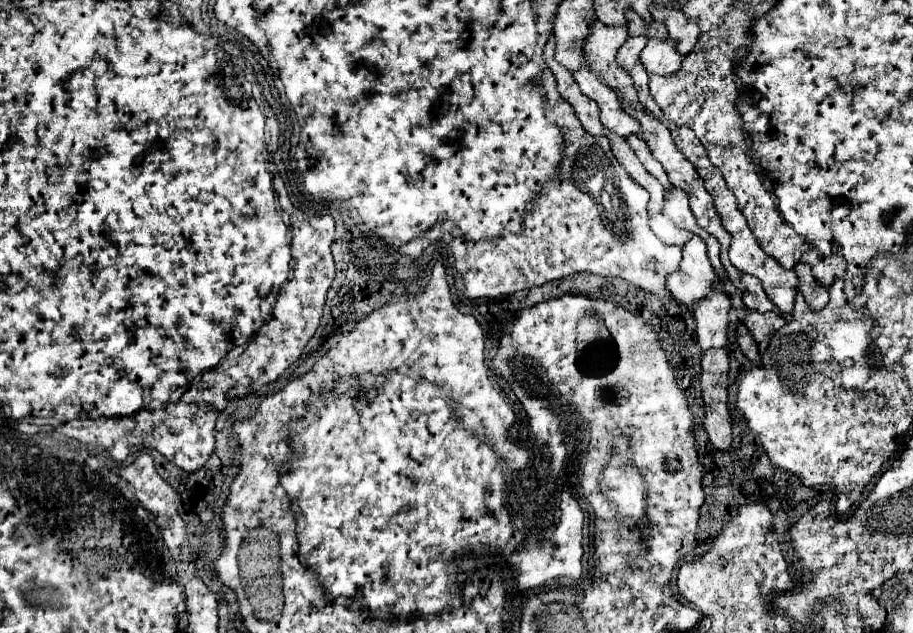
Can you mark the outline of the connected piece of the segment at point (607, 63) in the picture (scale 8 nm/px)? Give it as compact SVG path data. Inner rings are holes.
M594 19L588 29L590 35L586 39L586 55L588 61L594 65L594 73L598 73L598 77L602 77L612 89L616 89L624 101L640 109L636 91L632 87L632 77L616 63L616 53L628 39L628 27L604 25Z

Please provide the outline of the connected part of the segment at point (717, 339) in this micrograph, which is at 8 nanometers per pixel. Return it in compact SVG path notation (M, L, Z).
M712 293L694 303L692 315L696 319L696 333L702 351L710 347L726 345L726 327L728 327L730 297L726 293Z

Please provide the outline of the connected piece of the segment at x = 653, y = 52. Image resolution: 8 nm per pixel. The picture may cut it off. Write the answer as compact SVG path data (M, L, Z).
M666 37L666 39L650 39L640 53L640 61L646 67L648 73L658 73L658 75L672 75L674 71L680 69L682 63L682 53L676 49L678 41Z

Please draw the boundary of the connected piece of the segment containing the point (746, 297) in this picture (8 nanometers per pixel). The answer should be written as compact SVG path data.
M740 275L740 281L744 285L744 293L742 293L742 301L748 309L756 309L760 313L768 313L768 311L774 311L774 313L780 313L778 307L766 297L760 281L756 277L748 277L748 275Z

